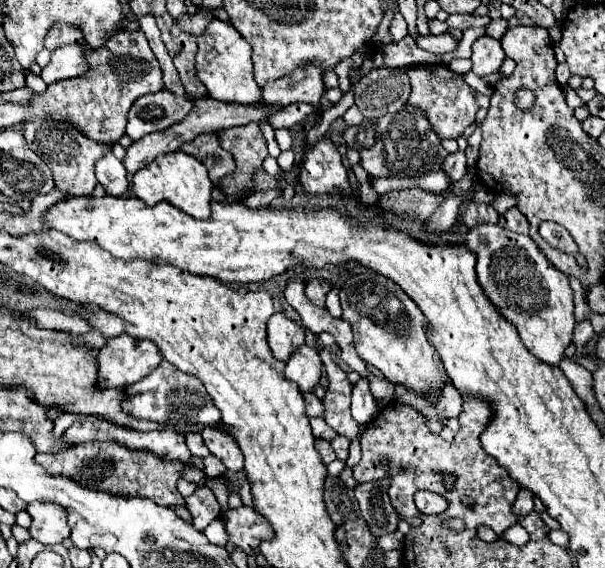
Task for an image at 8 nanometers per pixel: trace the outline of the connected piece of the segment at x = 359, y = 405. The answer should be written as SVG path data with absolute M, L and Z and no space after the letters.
M361 379L359 383L355 383L353 397L351 397L351 409L353 409L353 419L359 425L367 425L379 413L375 397L369 391L367 379Z

